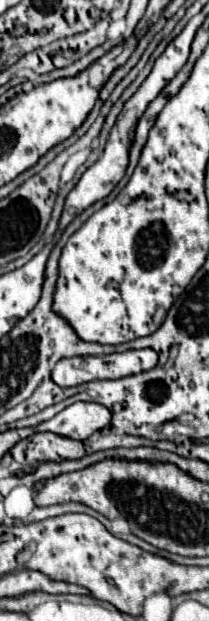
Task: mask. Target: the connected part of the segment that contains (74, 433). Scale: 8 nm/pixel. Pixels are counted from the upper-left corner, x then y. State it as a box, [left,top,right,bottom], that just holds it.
[61,403,109,441]

